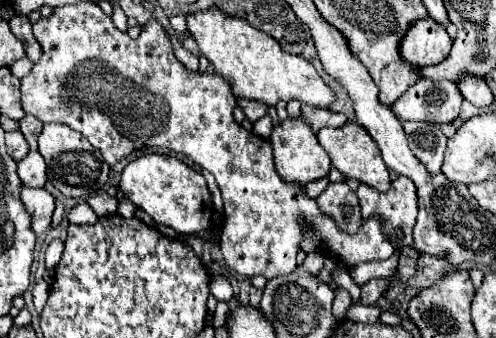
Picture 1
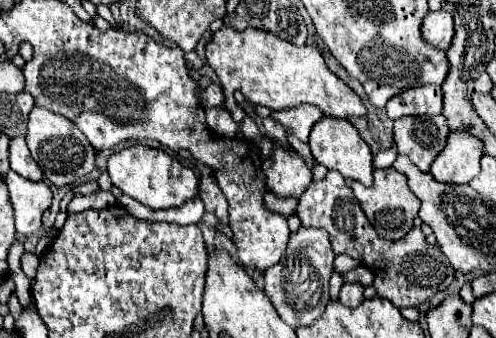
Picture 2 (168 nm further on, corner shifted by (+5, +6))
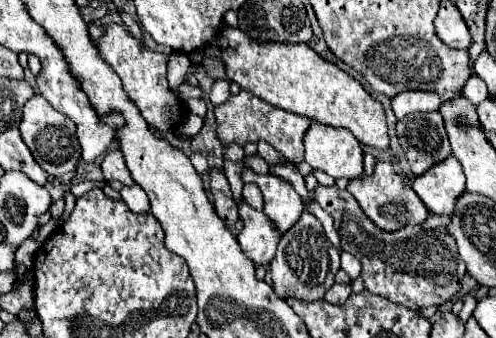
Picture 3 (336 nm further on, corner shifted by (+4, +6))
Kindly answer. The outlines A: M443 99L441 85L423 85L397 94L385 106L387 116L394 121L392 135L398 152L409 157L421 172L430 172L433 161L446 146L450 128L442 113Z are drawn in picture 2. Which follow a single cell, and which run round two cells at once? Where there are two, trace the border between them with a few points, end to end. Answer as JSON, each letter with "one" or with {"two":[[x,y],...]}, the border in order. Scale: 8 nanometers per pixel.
{"A":{"two":[[441,113],[432,116],[404,115],[393,120]]}}

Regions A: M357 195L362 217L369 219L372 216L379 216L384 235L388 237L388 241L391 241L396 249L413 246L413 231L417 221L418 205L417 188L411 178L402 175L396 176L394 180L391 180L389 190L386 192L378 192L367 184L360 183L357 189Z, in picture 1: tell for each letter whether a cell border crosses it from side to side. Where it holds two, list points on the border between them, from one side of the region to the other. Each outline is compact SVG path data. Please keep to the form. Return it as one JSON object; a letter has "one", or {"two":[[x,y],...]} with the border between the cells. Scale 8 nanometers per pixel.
{"A":"one"}

